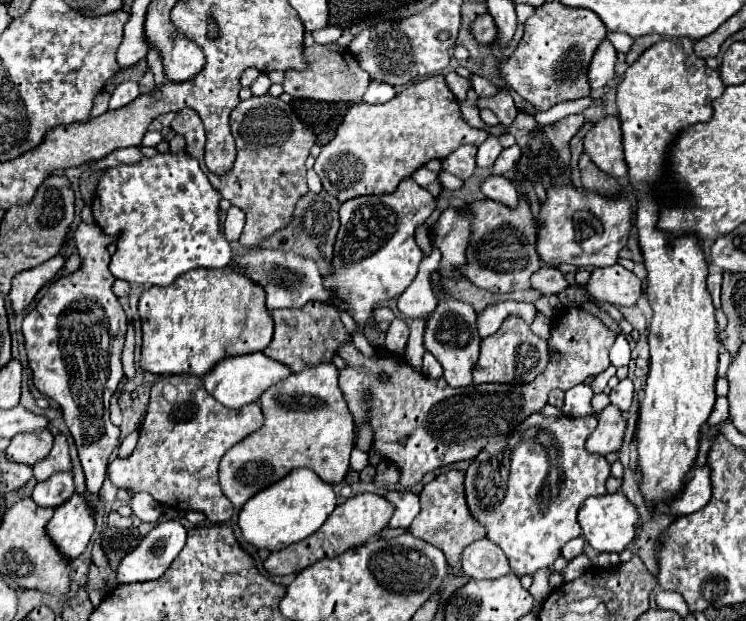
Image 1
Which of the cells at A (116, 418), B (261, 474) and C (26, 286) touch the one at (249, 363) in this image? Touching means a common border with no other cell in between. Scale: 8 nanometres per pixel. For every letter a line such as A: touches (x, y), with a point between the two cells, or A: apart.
A: apart
B: touches (273, 385)
C: apart

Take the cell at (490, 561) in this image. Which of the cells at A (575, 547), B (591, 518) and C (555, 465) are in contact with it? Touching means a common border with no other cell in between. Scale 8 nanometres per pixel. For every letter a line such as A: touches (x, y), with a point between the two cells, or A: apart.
A: apart
B: apart
C: touches (501, 551)

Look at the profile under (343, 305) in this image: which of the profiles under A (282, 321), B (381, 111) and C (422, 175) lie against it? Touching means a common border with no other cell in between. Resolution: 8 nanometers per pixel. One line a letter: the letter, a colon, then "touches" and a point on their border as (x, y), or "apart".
A: touches (332, 307)
B: touches (377, 194)
C: touches (417, 182)

